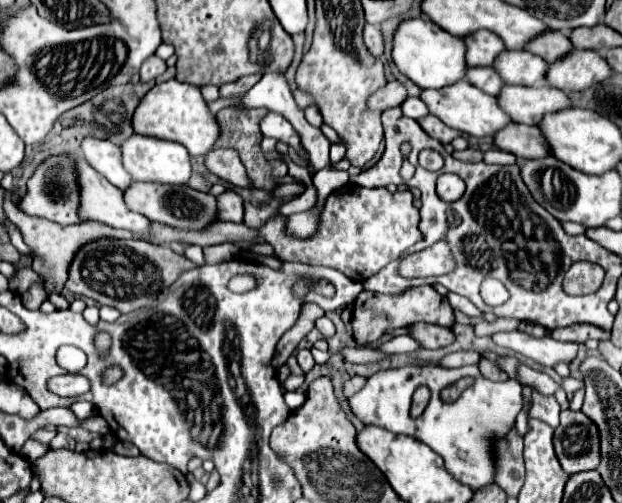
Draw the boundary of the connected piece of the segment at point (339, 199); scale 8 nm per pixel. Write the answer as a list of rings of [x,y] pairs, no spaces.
[[[347,183],[339,191],[331,193],[321,209],[319,227],[309,239],[293,239],[287,231],[287,217],[273,215],[259,229],[251,229],[247,225],[223,223],[217,221],[209,233],[177,233],[177,229],[169,229],[167,225],[153,223],[155,239],[147,239],[151,243],[163,245],[171,241],[185,241],[193,245],[219,245],[219,243],[237,243],[237,241],[263,241],[275,249],[275,255],[281,261],[301,261],[307,265],[327,265],[353,281],[365,281],[371,275],[379,273],[387,263],[399,259],[411,245],[421,239],[419,233],[419,211],[413,205],[411,191],[391,193],[385,187],[367,189],[353,183]]]

